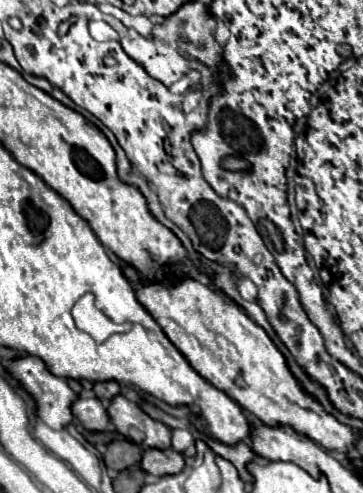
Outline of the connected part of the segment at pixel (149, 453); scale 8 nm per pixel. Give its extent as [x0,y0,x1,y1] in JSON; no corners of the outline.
[142,448,184,474]

